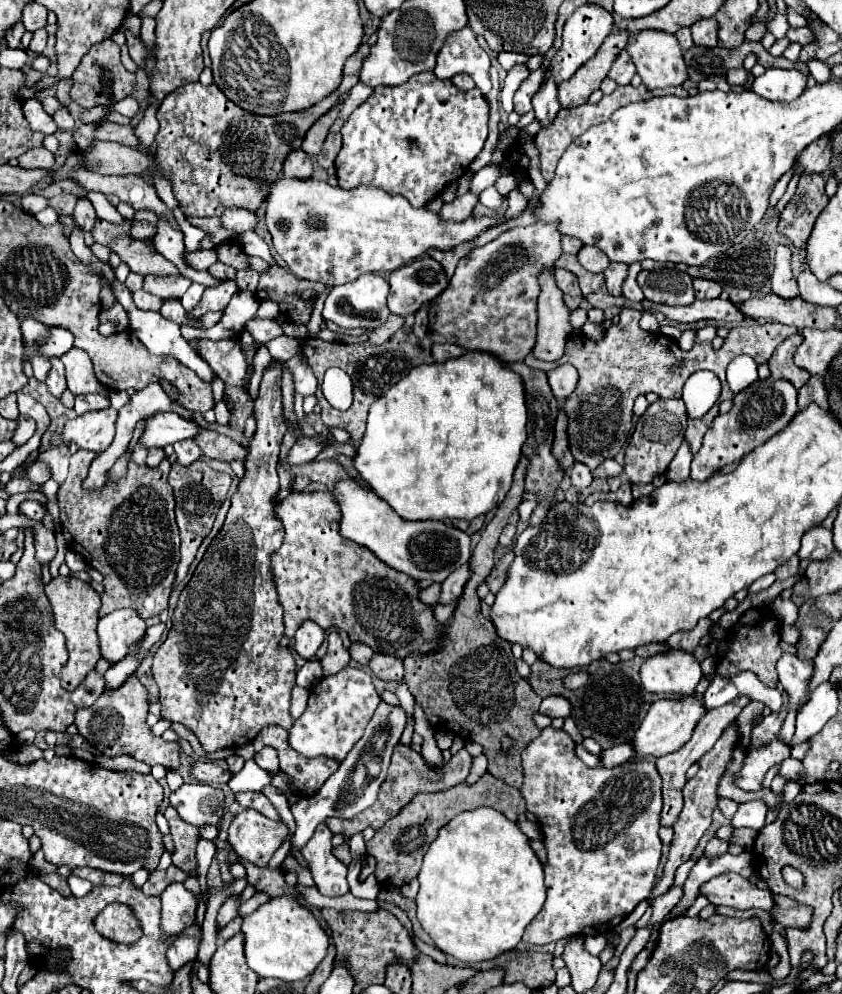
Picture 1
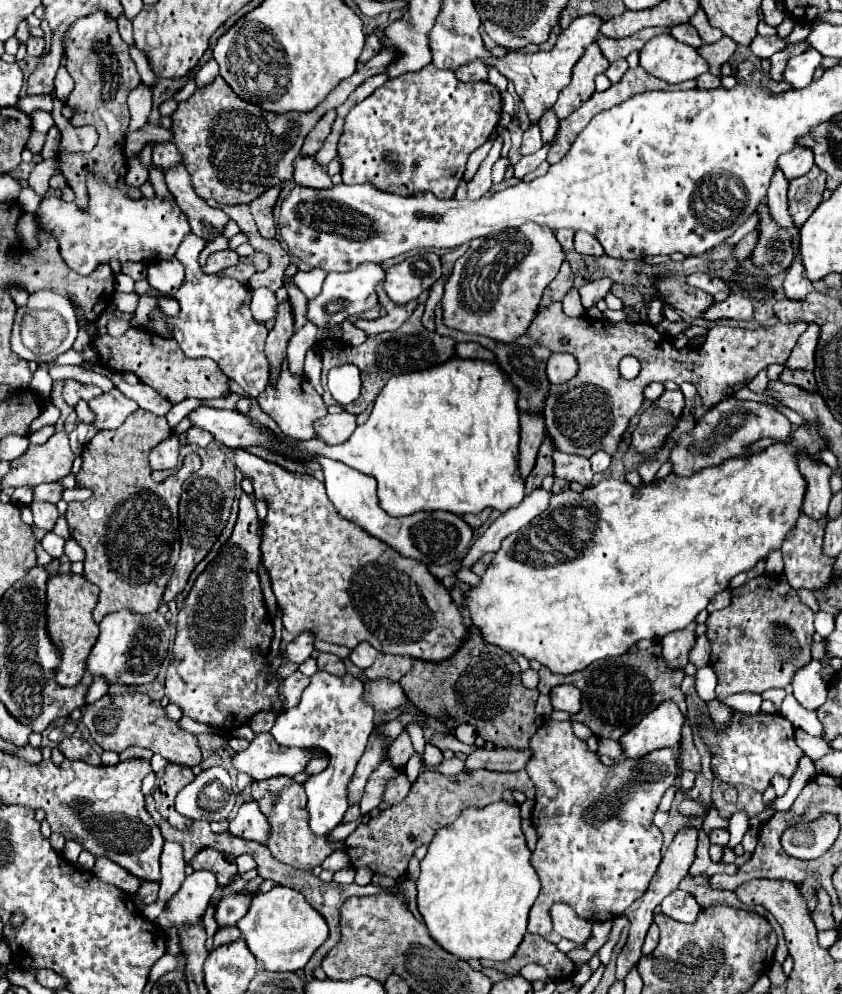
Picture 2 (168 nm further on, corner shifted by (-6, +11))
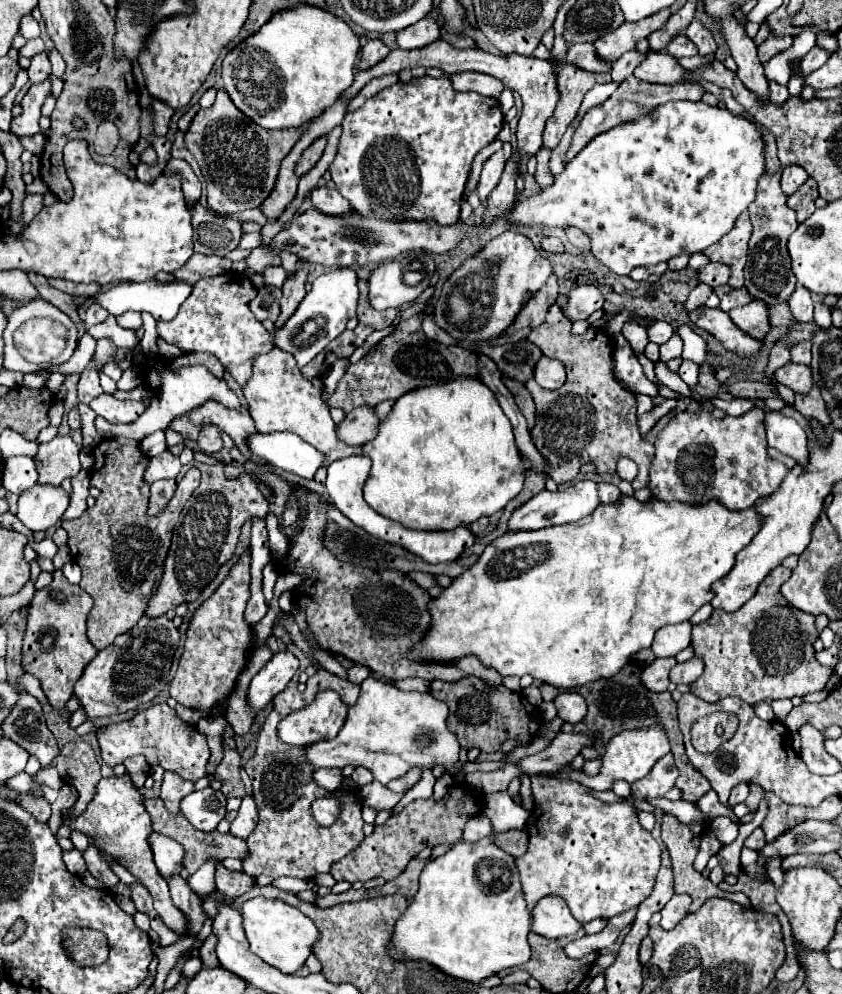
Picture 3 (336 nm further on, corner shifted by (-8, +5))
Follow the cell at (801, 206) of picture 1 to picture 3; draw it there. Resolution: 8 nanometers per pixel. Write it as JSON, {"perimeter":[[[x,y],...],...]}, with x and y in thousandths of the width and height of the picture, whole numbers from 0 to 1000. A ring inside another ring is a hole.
{"perimeter":[[[961,179],[954,187],[947,189],[944,195],[935,199],[935,207],[947,213],[947,223],[958,221],[968,213],[970,199],[973,199],[973,193],[970,193],[970,183],[966,179]]]}

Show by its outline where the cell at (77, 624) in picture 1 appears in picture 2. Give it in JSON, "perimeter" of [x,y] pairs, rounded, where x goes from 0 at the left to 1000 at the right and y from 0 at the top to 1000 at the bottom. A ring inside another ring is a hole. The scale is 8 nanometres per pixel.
{"perimeter":[[[96,577],[63,579],[56,586],[56,634],[63,648],[72,654],[72,670],[68,670],[68,688],[89,690],[101,678],[101,664],[118,640],[118,630],[113,628],[108,616],[115,608],[118,594],[113,588],[103,586]]]}

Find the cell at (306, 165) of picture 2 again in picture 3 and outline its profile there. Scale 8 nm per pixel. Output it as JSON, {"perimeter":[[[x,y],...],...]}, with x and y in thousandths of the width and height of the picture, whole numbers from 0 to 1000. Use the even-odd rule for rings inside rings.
{"perimeter":[[[388,187],[372,189],[367,199],[369,199],[372,207],[379,209],[379,213],[386,213],[386,215],[393,215],[393,217],[417,213],[417,205],[403,193],[393,193]]]}

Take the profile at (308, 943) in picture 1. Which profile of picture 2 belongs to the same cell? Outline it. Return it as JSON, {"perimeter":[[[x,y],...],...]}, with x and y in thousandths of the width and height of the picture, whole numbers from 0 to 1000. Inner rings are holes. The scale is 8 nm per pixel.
{"perimeter":[[[338,891],[303,899],[293,920],[281,928],[281,934],[298,960],[319,978],[353,978],[362,974],[374,956],[391,942],[386,924],[362,907],[357,897]]]}

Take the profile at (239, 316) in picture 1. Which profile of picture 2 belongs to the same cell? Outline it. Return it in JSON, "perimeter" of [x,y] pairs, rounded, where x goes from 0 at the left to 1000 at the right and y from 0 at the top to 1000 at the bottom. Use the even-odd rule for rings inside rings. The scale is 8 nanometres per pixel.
{"perimeter":[[[198,298],[198,300],[189,300],[186,302],[186,310],[198,316],[198,318],[208,318],[213,314],[213,304],[205,300],[205,298]]]}

